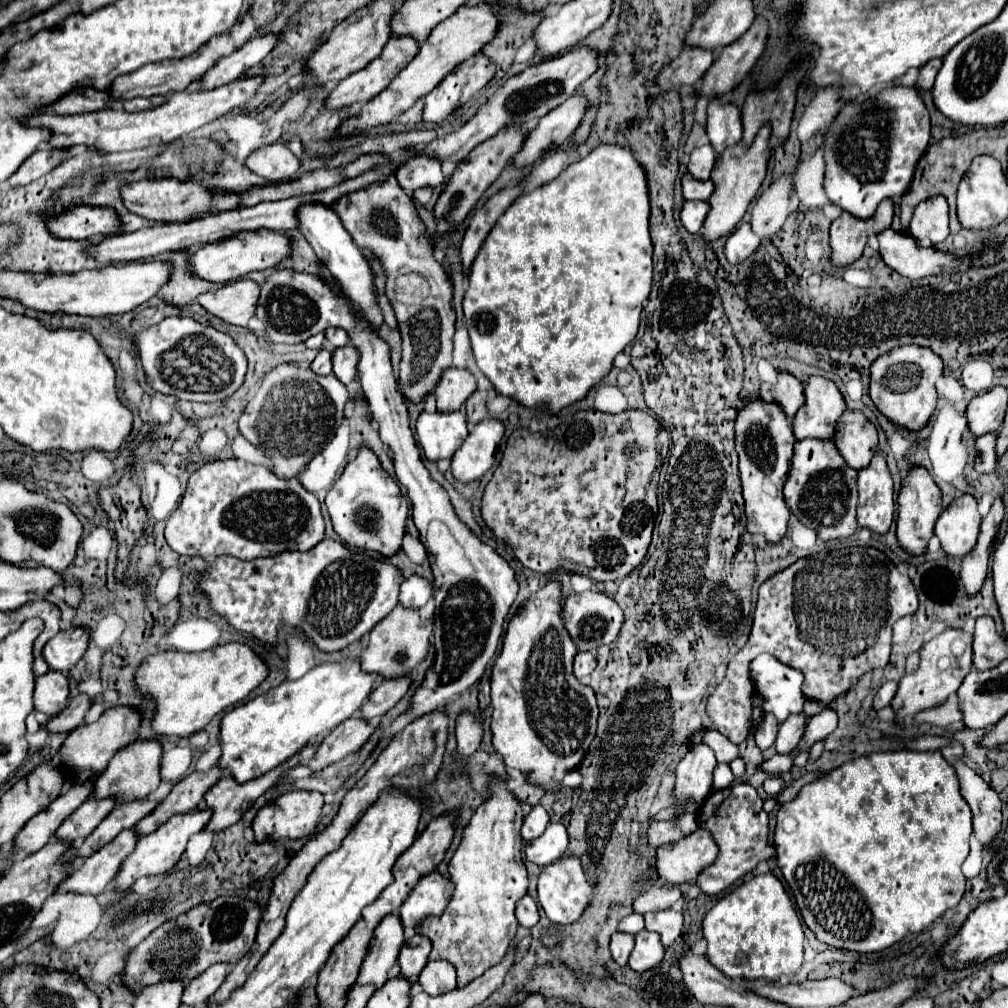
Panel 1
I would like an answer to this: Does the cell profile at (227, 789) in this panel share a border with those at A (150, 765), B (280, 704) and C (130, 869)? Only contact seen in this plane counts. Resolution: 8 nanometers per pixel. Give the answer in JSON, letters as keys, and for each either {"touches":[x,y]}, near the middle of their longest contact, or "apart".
{"A":"apart","B":{"touches":[256,777]},"C":{"touches":[210,814]}}

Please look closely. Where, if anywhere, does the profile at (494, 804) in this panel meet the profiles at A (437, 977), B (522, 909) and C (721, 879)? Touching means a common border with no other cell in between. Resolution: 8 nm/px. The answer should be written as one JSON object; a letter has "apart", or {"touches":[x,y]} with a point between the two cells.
{"A":{"touches":[451,964]},"B":{"touches":[514,910]},"C":"apart"}

